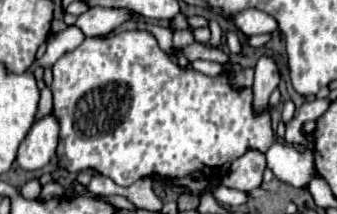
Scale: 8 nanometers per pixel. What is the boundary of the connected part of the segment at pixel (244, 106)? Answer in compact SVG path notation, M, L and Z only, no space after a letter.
M134 29L134 31L122 31L116 33L112 37L86 37L82 41L82 45L78 49L74 49L72 53L66 53L64 57L60 57L54 67L54 81L50 85L52 95L54 95L54 113L60 121L60 141L58 141L58 167L70 171L70 173L80 173L84 169L94 169L104 177L110 177L116 185L120 187L128 187L134 181L142 179L142 177L154 177L154 175L162 175L162 177L188 177L196 171L200 171L208 181L210 179L218 179L226 173L232 161L236 161L238 157L242 157L246 151L256 149L260 153L266 153L272 143L274 143L274 129L272 129L272 107L266 107L262 113L256 113L254 109L254 95L250 87L242 87L236 89L230 81L228 73L218 73L216 77L208 77L200 71L188 69L188 67L180 67L176 63L172 63L168 59L168 55L160 49L156 37L150 31L142 31L142 29Z

